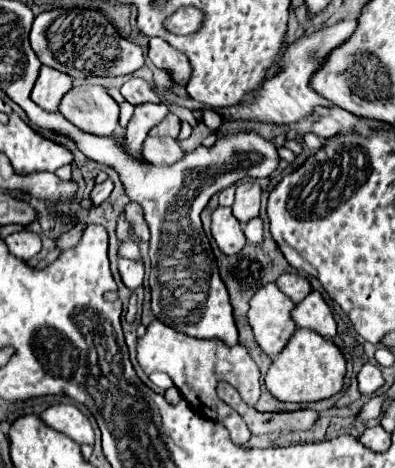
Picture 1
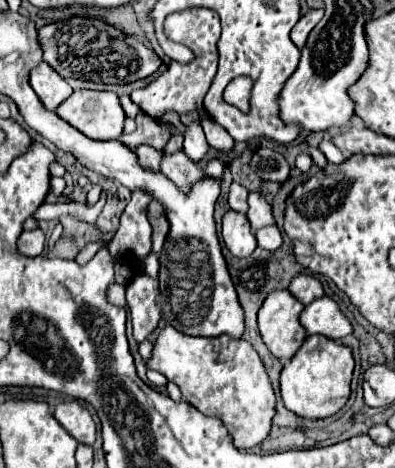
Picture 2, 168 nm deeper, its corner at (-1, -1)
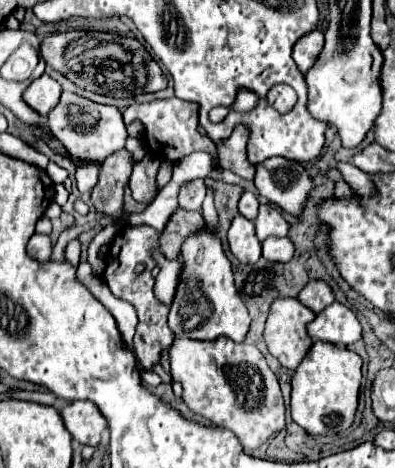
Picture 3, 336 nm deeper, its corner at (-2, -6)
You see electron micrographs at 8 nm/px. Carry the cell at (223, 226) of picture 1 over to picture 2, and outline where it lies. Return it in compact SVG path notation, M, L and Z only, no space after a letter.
M233 210L225 212L221 236L223 236L227 250L237 258L245 258L245 256L253 254L253 250L257 248L249 220L241 212L233 212Z

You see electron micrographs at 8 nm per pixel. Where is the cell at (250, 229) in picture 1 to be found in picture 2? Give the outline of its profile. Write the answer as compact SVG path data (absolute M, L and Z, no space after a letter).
M263 226L255 232L255 236L257 236L257 244L265 250L277 250L283 242L281 232L277 230L277 226Z

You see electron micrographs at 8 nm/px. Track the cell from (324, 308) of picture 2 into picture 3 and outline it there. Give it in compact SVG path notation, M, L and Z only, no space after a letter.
M334 301L308 323L308 335L312 341L328 341L338 347L348 347L362 339L362 325L346 305Z

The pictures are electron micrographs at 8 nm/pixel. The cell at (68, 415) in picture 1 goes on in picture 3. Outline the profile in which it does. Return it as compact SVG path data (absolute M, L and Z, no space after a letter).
M72 401L62 409L62 419L70 435L82 443L98 447L104 429L108 429L106 417L90 401Z

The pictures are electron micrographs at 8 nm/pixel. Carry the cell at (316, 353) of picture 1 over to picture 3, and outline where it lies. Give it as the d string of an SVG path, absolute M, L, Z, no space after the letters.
M316 341L292 377L292 419L310 435L334 435L354 423L362 383L358 353L326 341Z

